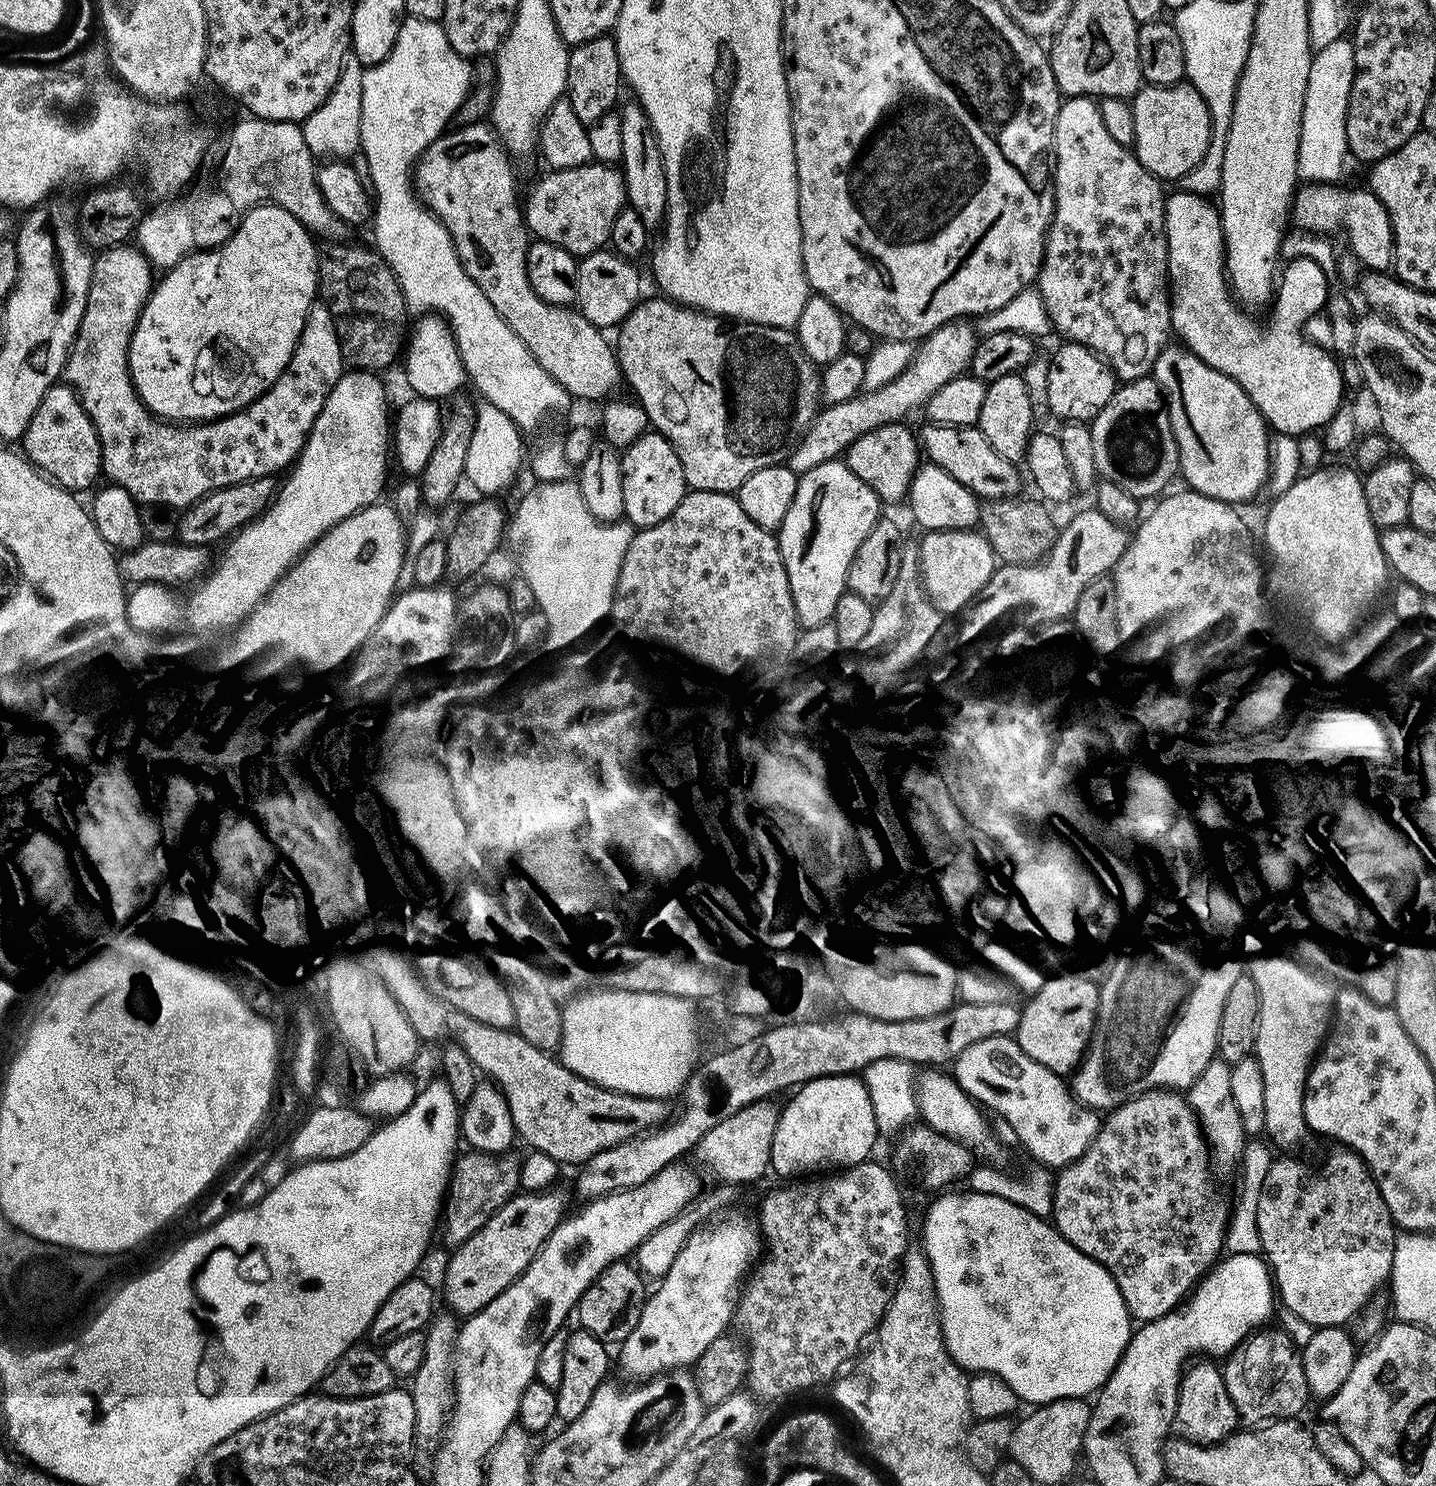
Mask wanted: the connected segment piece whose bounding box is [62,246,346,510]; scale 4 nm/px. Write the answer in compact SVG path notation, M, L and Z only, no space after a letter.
M135 246L106 248L95 257L85 313L82 314L76 337L73 338L62 376L68 387L78 394L86 414L94 422L100 439L103 475L109 476L113 485L125 488L137 505L183 510L197 504L202 497L214 490L241 484L244 480L258 476L272 476L279 468L287 469L295 464L318 414L322 414L322 406L326 406L326 398L330 398L330 390L334 390L334 386L344 375L346 365L334 318L323 302L316 302L304 319L302 334L286 370L282 370L274 386L265 390L257 400L234 414L223 416L221 420L162 422L140 400L128 369L128 347L138 318L154 287L152 272L154 273L153 265L149 264L143 252Z

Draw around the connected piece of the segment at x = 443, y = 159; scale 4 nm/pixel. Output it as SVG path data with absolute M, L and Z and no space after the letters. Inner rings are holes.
M487 123L484 124L468 124L465 128L453 127L451 130L445 131L444 135L437 138L436 141L421 154L420 159L416 161L416 167L414 169L414 187L416 194L420 197L420 201L443 222L446 226L446 230L451 234L458 258L465 268L465 274L469 275L470 278L478 284L478 290L482 290L482 294L486 294L486 298L490 298L490 306L494 306L494 310L498 310L498 314L510 326L510 330L514 330L514 334L518 334L518 338L522 338L522 342L528 347L530 354L534 354L538 366L542 366L542 370L546 370L546 374L550 374L554 377L557 382L566 389L569 397L576 398L576 396L581 396L584 400L601 399L600 401L603 401L605 398L611 397L613 393L615 393L612 391L618 386L621 387L622 384L620 364L616 360L613 345L610 343L610 340L604 337L607 335L589 322L575 307L546 302L542 298L538 298L534 286L530 286L530 278L528 277L528 245L530 243L530 233L524 222L521 201L519 199L516 201L516 176L512 173L512 163L514 163L514 160L508 149L500 143L500 138L496 135L495 128L489 126Z

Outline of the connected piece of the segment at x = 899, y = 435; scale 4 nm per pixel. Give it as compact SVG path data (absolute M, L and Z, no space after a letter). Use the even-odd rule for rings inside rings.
M897 422L878 426L856 439L846 453L848 469L858 474L858 478L862 478L862 482L866 482L885 505L896 504L899 500L901 503L907 497L916 469L922 464L917 433L911 432L906 425Z

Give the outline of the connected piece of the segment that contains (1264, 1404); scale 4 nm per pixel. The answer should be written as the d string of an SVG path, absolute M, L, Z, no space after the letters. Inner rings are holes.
M1265 1326L1228 1353L1222 1364L1226 1394L1234 1402L1241 1421L1248 1426L1288 1422L1310 1401L1301 1349L1280 1326Z

